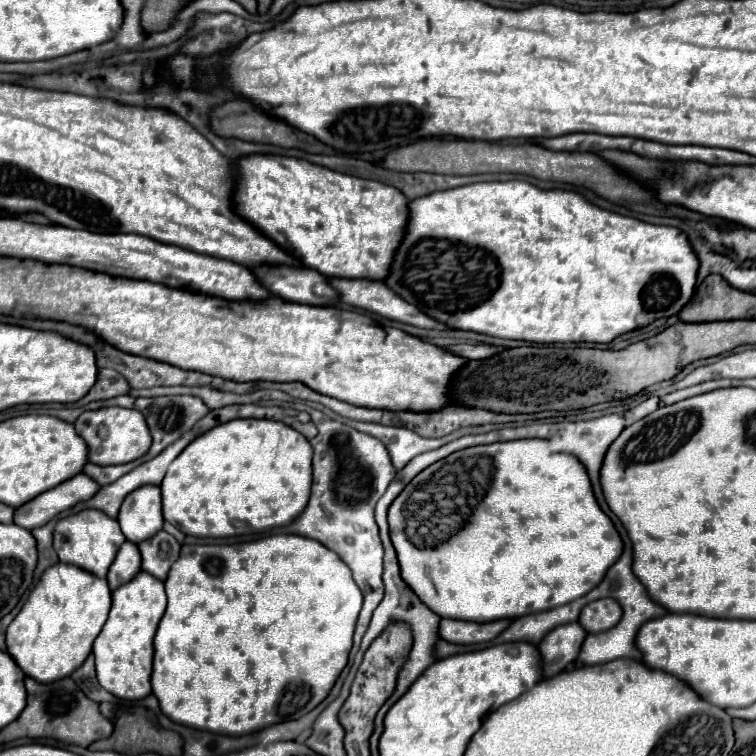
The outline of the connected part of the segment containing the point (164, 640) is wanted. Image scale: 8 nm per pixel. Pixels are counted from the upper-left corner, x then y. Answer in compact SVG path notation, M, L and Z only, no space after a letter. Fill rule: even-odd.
M274 534L256 542L244 544L198 544L198 546L182 546L180 558L172 564L170 574L166 578L166 596L168 608L160 620L156 638L154 638L154 670L152 670L152 694L158 698L162 712L176 724L184 724L196 730L206 730L214 734L226 736L242 736L256 730L262 730L270 724L296 720L310 710L314 710L334 686L338 674L348 664L348 652L352 646L352 632L362 608L362 592L358 584L352 580L350 568L342 562L342 558L320 544L318 540L296 536L296 534Z

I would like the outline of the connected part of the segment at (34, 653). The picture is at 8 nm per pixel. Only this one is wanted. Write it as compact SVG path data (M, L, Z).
M58 562L44 570L38 584L26 598L22 610L6 632L8 654L22 672L38 682L54 682L70 676L92 650L92 642L102 630L110 612L110 588L106 580Z

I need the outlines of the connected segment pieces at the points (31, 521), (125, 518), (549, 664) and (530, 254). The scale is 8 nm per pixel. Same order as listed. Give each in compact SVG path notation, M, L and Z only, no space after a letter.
M78 474L70 480L66 480L64 484L58 484L56 488L42 492L34 500L30 500L22 508L18 508L16 516L14 516L14 524L28 528L28 530L38 528L38 526L46 524L48 520L52 520L62 510L72 508L76 502L92 498L98 488L100 486L94 480L90 480L86 474Z
M146 484L130 492L118 514L124 536L138 544L158 530L162 530L162 508L160 508L160 486Z
M578 622L556 626L552 632L544 636L544 640L538 644L538 650L542 654L546 678L556 676L566 668L566 664L576 660L584 636L586 632L584 628L580 628Z
M508 180L508 182L478 182L460 188L450 188L442 192L430 192L416 200L408 202L408 224L406 234L400 246L394 252L390 272L382 280L394 294L404 298L406 302L418 306L424 314L436 318L448 328L470 330L478 334L488 334L494 338L508 340L526 340L538 344L554 344L554 342L612 342L616 336L636 330L640 326L648 326L658 318L670 318L678 314L690 296L694 294L698 272L698 258L688 244L688 236L674 226L658 226L648 224L638 218L622 216L612 210L598 208L586 196L576 190L540 190L524 180Z

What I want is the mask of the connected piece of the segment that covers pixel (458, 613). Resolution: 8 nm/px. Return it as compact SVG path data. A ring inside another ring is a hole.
M540 438L472 446L472 448L458 450L458 452L434 462L432 466L424 468L392 502L392 506L388 508L388 524L390 524L390 538L392 538L392 544L398 554L404 582L438 616L456 618L456 620L470 620L470 622L520 618L524 614L542 612L542 610L557 607L561 599L562 604L568 604L576 598L582 598L586 592L596 588L596 584L600 584L606 570L616 562L616 556L620 556L620 552L624 548L620 534L616 532L612 520L600 510L600 506L594 498L594 492L592 492L590 478L586 474L586 468L580 464L580 460L576 460L574 454L552 450L550 440L540 440Z

